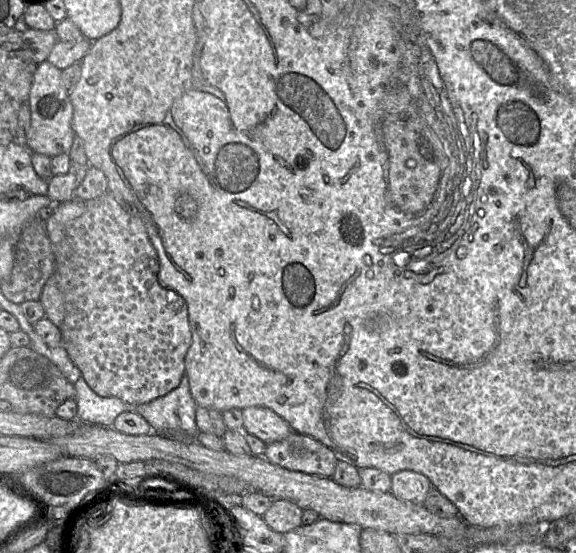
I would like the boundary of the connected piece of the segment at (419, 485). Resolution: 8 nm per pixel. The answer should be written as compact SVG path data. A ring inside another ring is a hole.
M404 470L391 476L391 493L397 498L413 504L423 505L433 487L423 474Z

